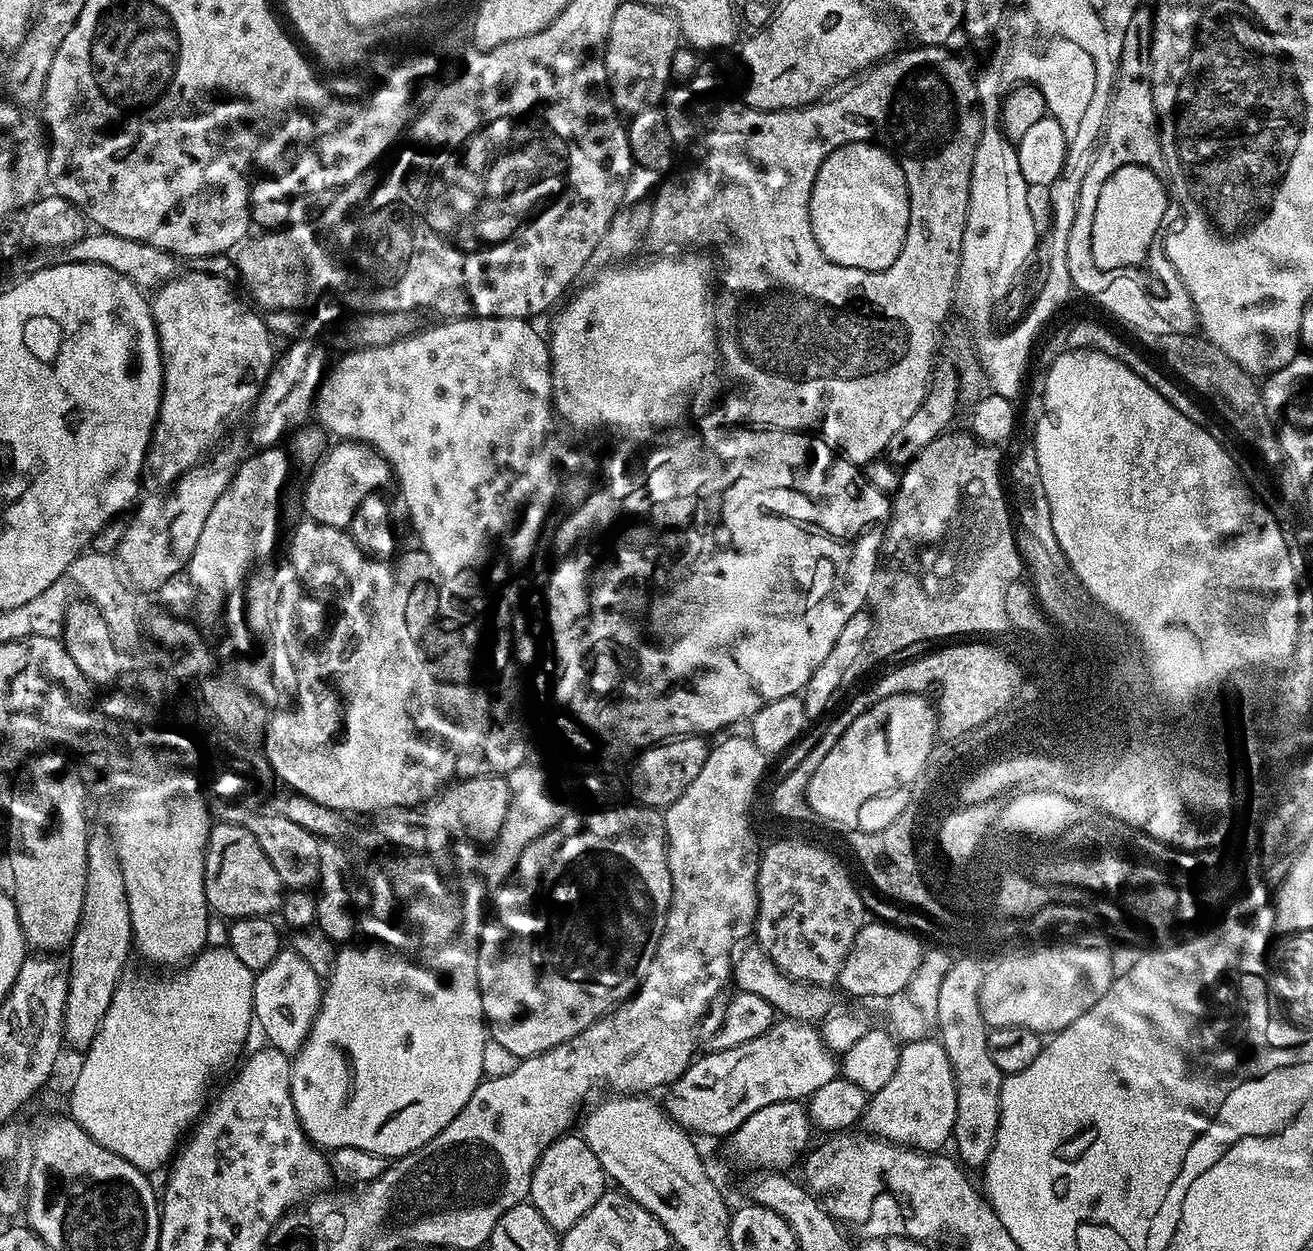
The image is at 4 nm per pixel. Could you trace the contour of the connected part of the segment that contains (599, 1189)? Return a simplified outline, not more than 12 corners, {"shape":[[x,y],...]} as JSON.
{"shape":[[565,1134],[538,1158],[530,1203],[558,1234],[606,1191],[602,1162]]}

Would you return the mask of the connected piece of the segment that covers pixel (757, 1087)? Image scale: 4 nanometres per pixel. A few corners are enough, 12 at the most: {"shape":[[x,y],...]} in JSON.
{"shape":[[777,1019],[701,1055],[662,1107],[692,1134],[750,1114],[838,1076],[821,1029]]}

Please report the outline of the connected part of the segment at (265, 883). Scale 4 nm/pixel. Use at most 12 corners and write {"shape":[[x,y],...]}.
{"shape":[[213,823],[204,889],[229,921],[279,913],[286,889],[254,834]]}

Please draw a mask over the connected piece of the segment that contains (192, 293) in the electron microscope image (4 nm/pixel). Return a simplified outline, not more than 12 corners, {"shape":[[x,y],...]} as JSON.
{"shape":[[212,272],[151,293],[164,385],[142,480],[167,489],[260,397],[263,315]]}

